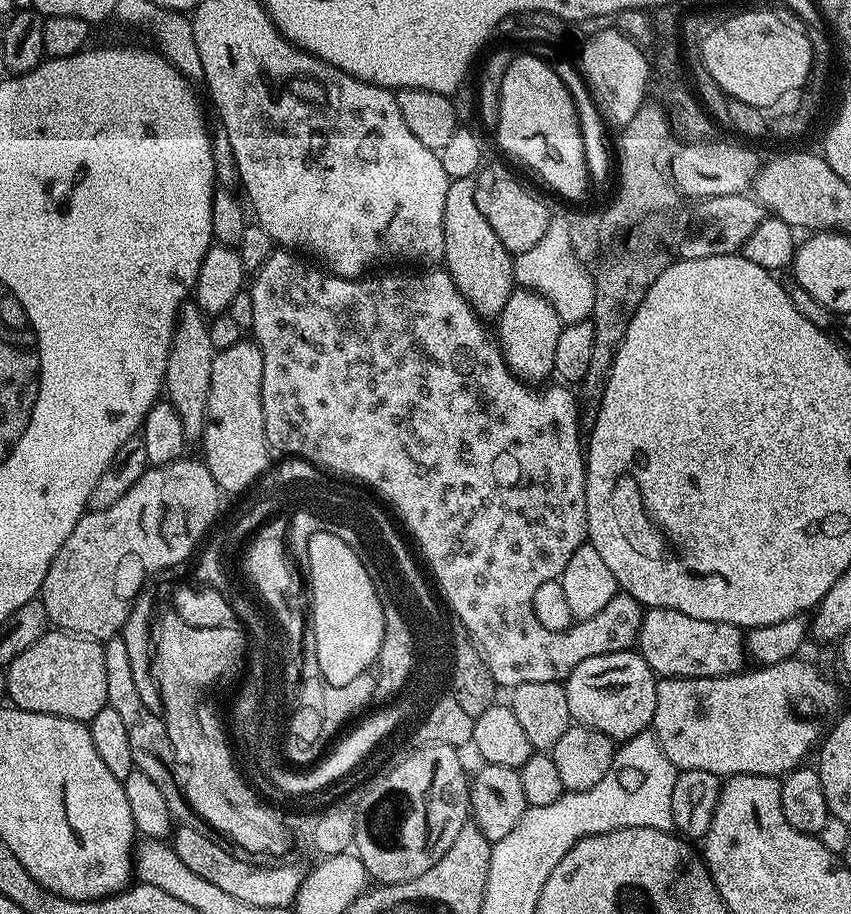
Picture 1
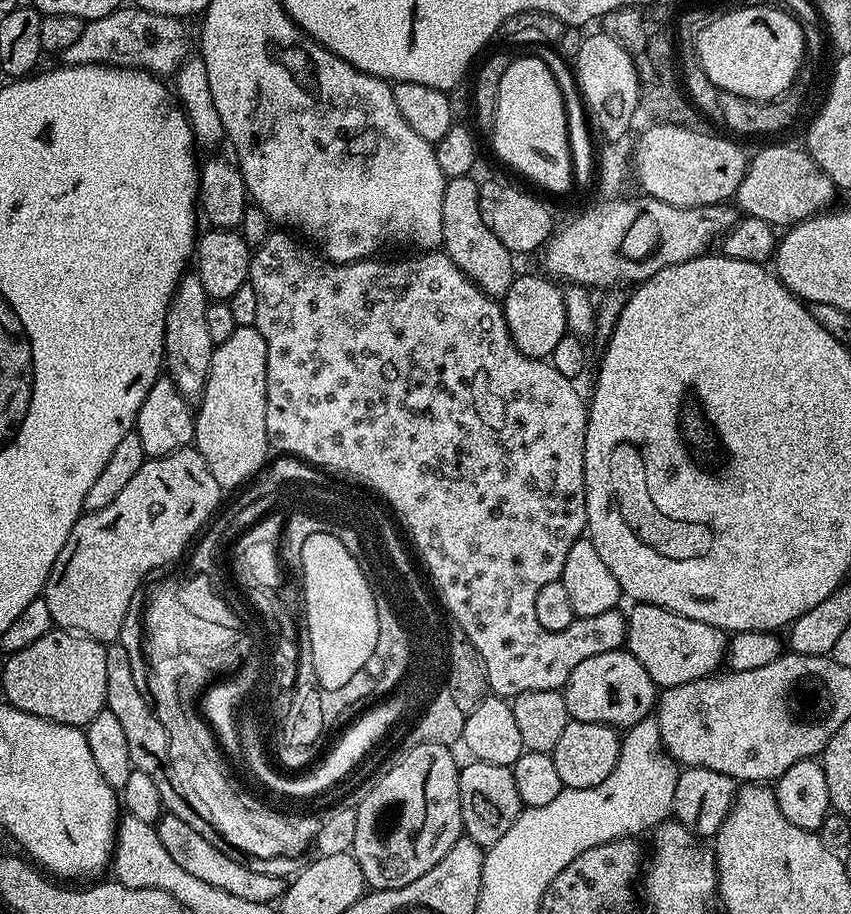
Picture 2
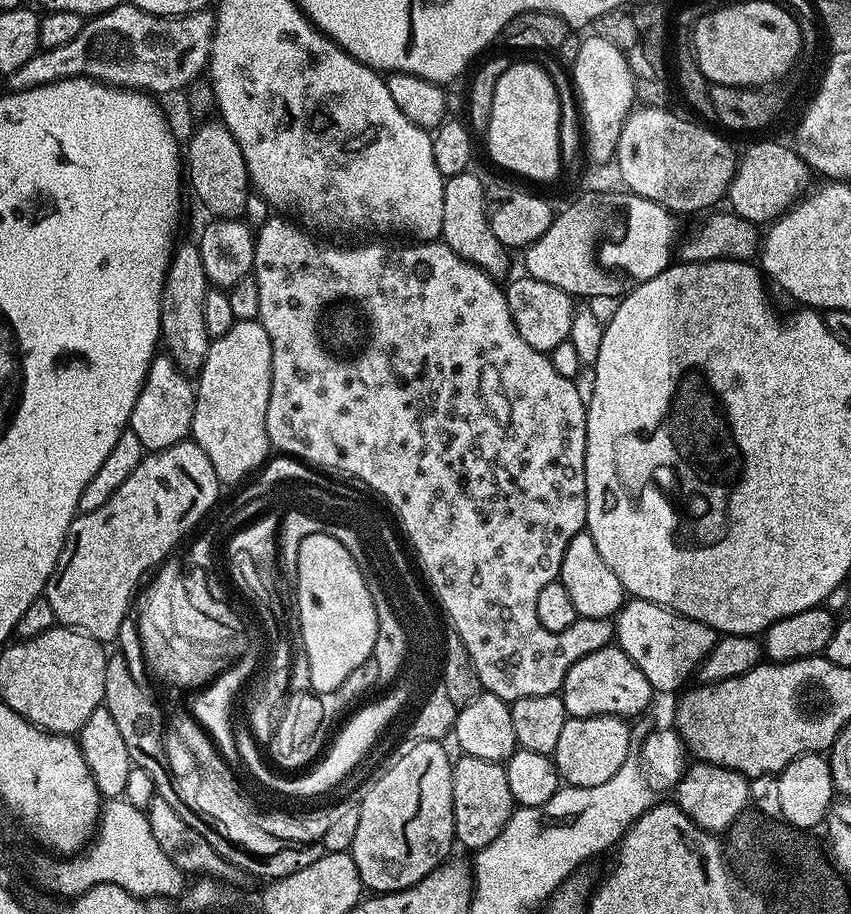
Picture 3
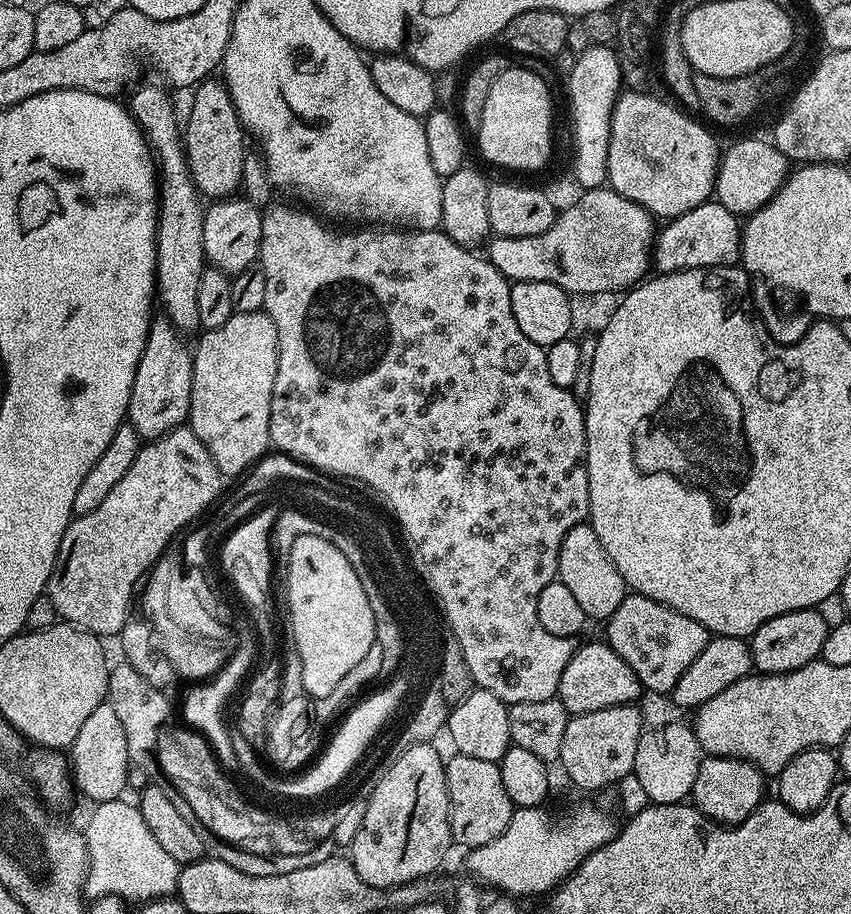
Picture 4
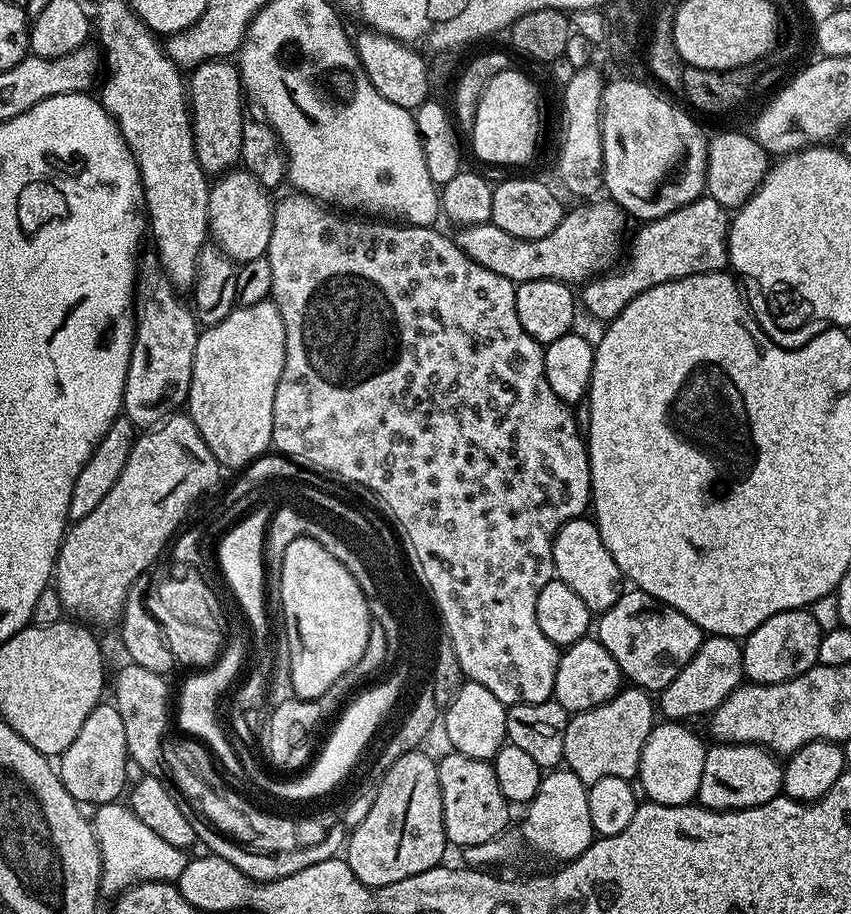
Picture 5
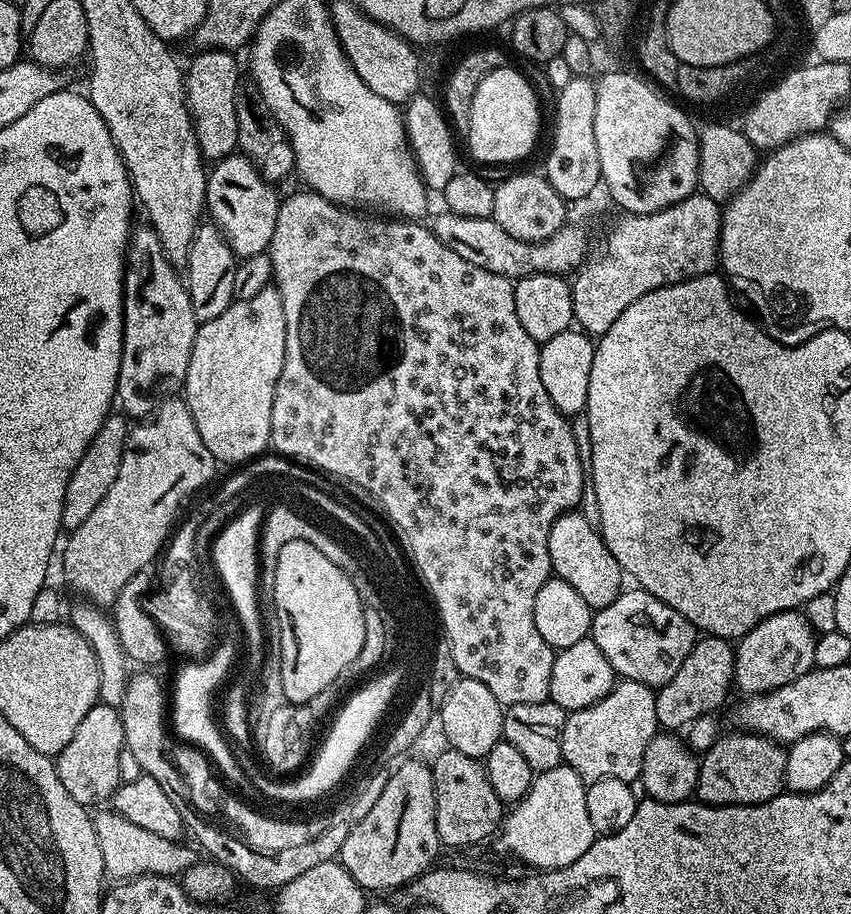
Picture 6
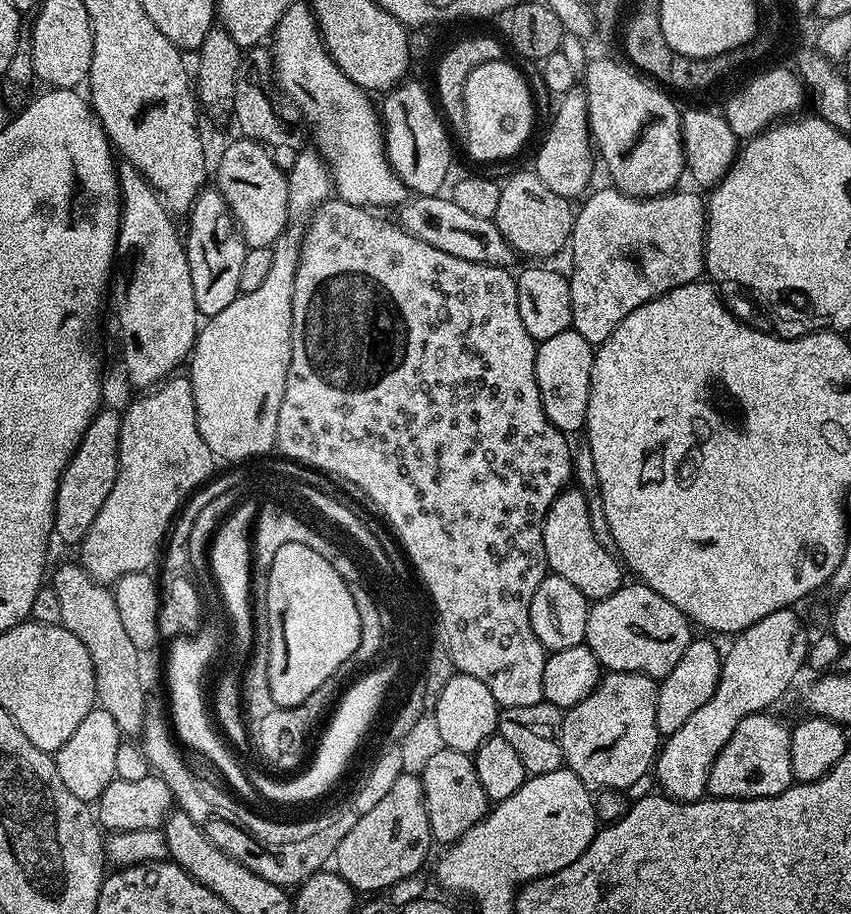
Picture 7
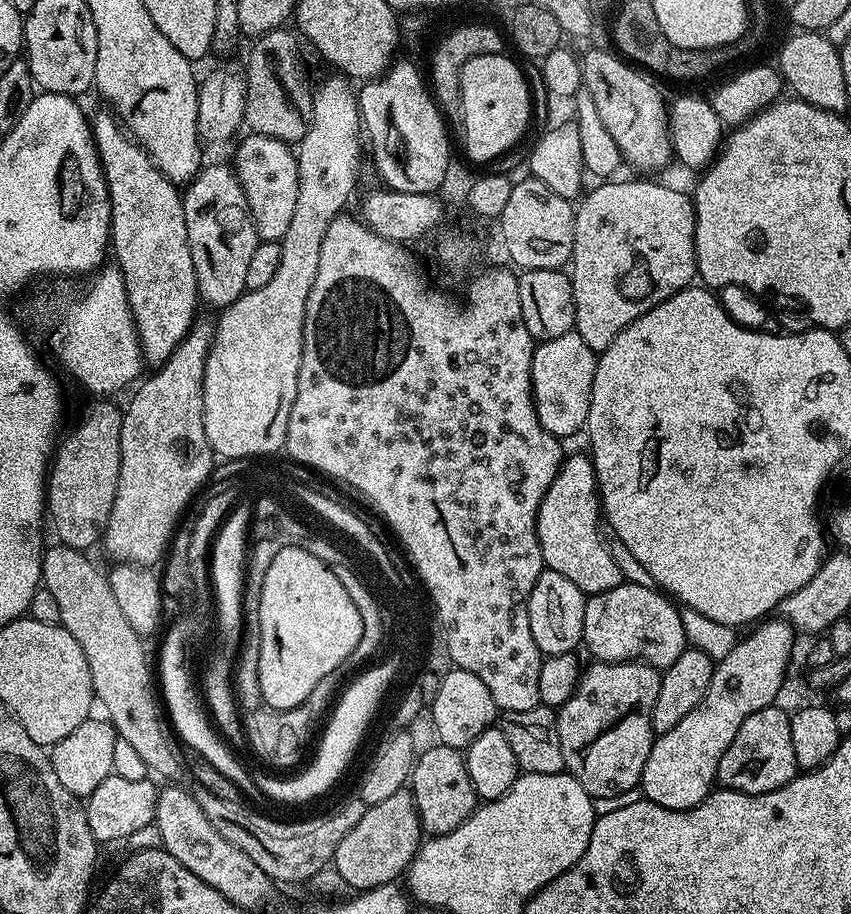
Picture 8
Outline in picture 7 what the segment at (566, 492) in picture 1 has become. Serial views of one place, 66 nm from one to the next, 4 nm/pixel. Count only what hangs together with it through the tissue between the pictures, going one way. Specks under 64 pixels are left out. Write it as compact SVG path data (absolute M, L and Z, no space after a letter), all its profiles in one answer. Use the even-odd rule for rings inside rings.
M330 198L312 216L312 220L304 230L304 240L300 243L300 261L294 278L294 302L292 303L292 353L290 354L290 366L286 374L286 390L284 401L278 410L278 430L276 431L277 453L281 452L288 460L297 460L308 468L317 468L320 472L329 472L332 476L341 476L348 484L361 488L370 499L376 503L376 508L388 519L387 527L394 533L403 555L410 561L419 583L426 589L431 604L439 606L444 614L444 636L448 643L450 658L454 669L459 675L478 678L494 694L497 705L500 708L513 708L514 706L534 706L544 699L542 694L542 670L544 669L544 657L546 650L542 642L538 642L538 634L530 626L530 601L528 596L508 596L508 588L528 588L528 580L520 580L516 576L516 584L508 580L508 568L543 568L549 571L546 550L544 549L544 519L550 510L550 506L560 496L561 492L569 487L573 479L573 445L568 445L569 437L560 429L555 428L546 418L546 410L542 406L542 398L536 381L536 345L537 341L532 339L531 334L522 326L522 314L518 314L518 290L516 289L516 276L508 268L495 268L489 264L478 262L466 262L462 258L454 258L454 254L446 254L446 250L438 250L438 246L430 246L430 242L422 242L422 238L416 238L410 234L399 223L388 220L379 220L375 211L367 208L359 208L350 202L339 198Z

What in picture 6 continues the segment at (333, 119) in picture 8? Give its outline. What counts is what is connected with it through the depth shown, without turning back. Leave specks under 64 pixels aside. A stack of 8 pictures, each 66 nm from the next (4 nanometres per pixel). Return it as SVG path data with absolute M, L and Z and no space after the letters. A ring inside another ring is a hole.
M269 286L262 290L262 294L256 294L249 300L236 300L226 311L218 314L218 318L205 320L196 329L194 338L194 350L190 354L190 366L186 370L186 378L182 389L182 399L187 404L190 414L194 418L194 426L198 426L198 434L202 434L202 442L206 442L206 450L221 465L236 464L243 465L245 462L255 460L269 447L272 435L270 434L270 410L274 406L274 390L278 378L282 374L282 362L286 354L286 310L282 310L282 298L275 286Z

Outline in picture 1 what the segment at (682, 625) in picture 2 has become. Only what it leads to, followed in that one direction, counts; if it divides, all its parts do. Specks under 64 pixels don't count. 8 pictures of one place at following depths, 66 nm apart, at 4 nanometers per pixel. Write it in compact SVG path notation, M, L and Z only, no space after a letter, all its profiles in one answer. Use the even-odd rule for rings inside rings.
M650 608L643 613L638 651L656 673L665 676L723 676L741 671L746 664L744 632L726 622L706 622L669 608Z

